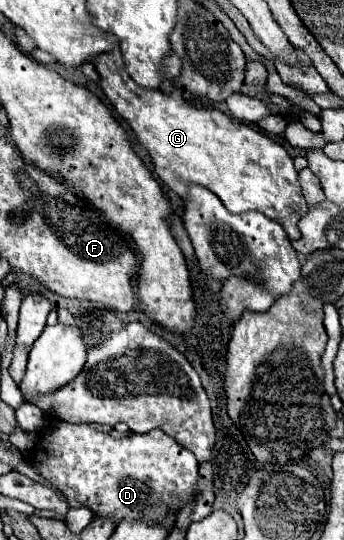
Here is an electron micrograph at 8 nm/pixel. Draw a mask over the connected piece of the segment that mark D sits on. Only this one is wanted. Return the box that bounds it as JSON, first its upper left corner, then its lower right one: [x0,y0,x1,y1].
[31,422,199,524]

